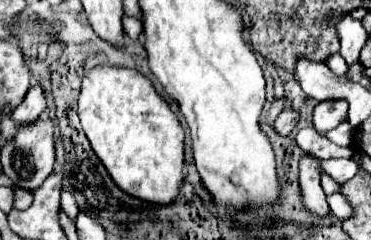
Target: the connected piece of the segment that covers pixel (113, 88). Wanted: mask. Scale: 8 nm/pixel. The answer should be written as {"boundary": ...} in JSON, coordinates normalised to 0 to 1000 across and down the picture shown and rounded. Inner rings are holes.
{"boundary":[[[261,271],[251,279],[218,346],[213,388],[213,496],[218,529],[245,588],[245,613],[288,688],[288,713],[315,754],[315,771],[353,821],[380,821],[402,846],[461,846],[482,813],[493,754],[493,613],[499,546],[482,513],[477,471],[461,438],[418,379],[412,346],[369,288],[315,279],[315,271]]]}

